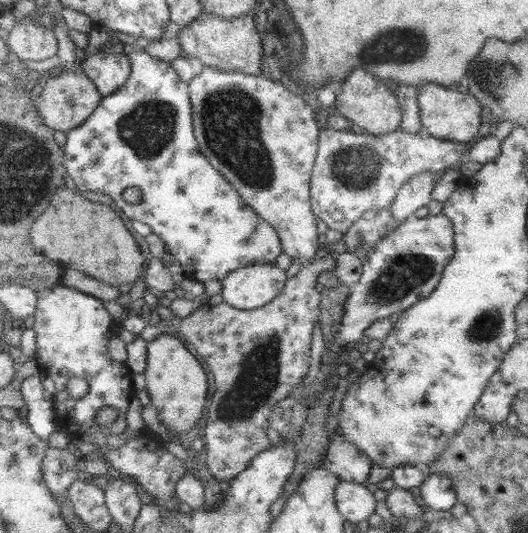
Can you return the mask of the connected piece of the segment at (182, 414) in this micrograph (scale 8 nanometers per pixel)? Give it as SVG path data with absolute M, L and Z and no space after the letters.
M165 333L160 337L154 336L149 342L149 365L145 376L152 404L160 412L162 422L170 426L170 432L174 432L178 440L182 434L192 432L202 420L210 396L208 372L200 360L173 335Z

